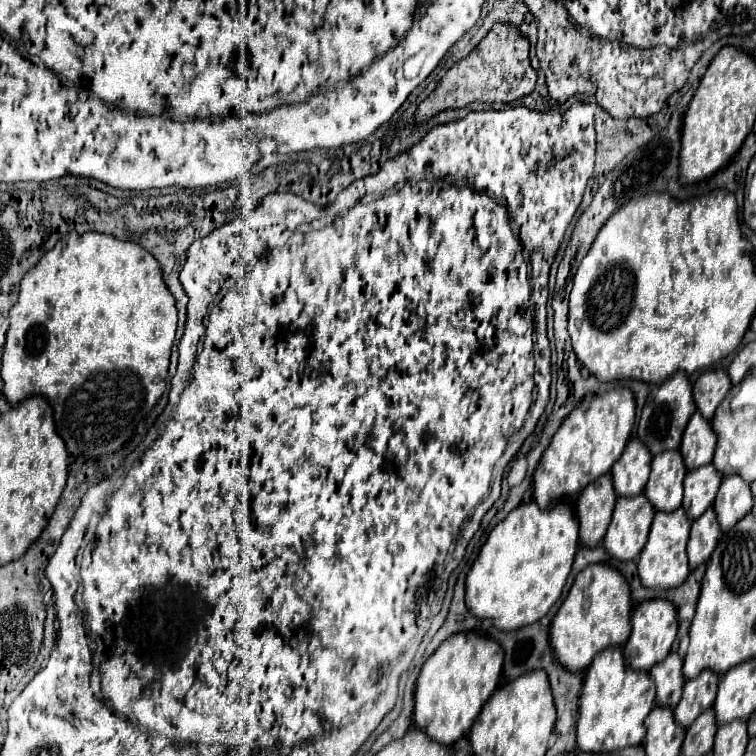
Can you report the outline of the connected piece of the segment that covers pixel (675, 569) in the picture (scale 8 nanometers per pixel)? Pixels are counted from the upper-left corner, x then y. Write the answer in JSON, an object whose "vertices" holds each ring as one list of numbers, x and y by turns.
{"vertices":[[676,509,670,513,656,513,652,521,652,533,648,537,648,545,644,547,644,553,640,553,638,559,638,577,644,587,652,589,672,589,680,587,688,573,688,557,686,557,686,543,690,533,690,521,684,513,684,509]]}

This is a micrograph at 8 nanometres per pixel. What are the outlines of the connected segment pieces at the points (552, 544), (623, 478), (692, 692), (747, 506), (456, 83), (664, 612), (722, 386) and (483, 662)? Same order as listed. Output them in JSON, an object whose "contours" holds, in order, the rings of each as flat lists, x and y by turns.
{"contours":[[[534,501,522,503,490,531,466,575,470,613,478,619,490,619,494,627,504,631,536,623,560,599,576,547,576,513,570,503,554,503,542,511]],[[632,439,622,457,612,465,612,483,618,497,636,497,642,493,650,475,652,455,638,439]],[[708,669,700,673,696,679,686,681,682,699,674,709,674,719,678,721,678,725,688,729,704,709,712,707,718,683,720,683,720,677]],[[740,475,724,477,714,501,714,511,722,533,732,529,744,515,748,515,752,505,754,497,750,493,750,485]],[[500,21,494,23,494,27,476,45,476,49,468,57,454,63,444,75,444,79,436,85,436,89,418,105,414,117,416,125,432,119,440,111,460,109,472,101,512,103,514,99,532,93,536,85,536,71,530,65,528,51,530,51,530,41,528,37,522,37,516,25,500,23]],[[652,599,642,601,632,611,632,633,624,645,624,659,630,669,636,671,650,671,652,665,664,661,664,657,670,653,670,647,678,633,678,619,676,619,676,607,666,599]],[[720,369,718,371,706,371,706,373,702,373,696,379,692,397,694,397,696,409,700,411,700,415,704,419,710,421,714,417,716,407,726,397,726,393,730,391,730,387,732,387,730,377,724,371,720,371]],[[456,633,446,639,424,663,414,695,414,723,418,729,442,743,454,745,468,735,474,719,478,717,484,701,494,693,502,673,504,651,488,637,476,633]]]}

